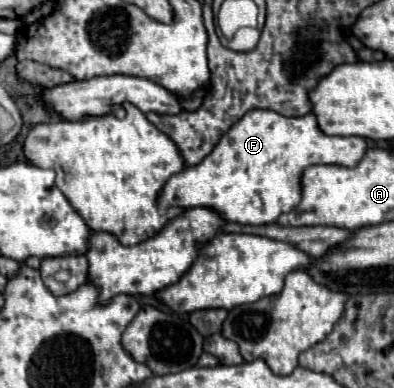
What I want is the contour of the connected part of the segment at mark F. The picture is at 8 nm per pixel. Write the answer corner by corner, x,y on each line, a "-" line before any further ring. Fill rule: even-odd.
255,109
243,115
215,145
215,149
193,167
185,167
175,173
157,197
157,207
167,209
179,205
181,209
207,207
217,211
225,221
235,221
241,225
269,225
279,219
279,215
289,213
301,201
301,173
309,165
343,165
355,167
365,155
367,143
363,137
329,137
319,131
317,121
311,113
305,117
279,117
265,109

